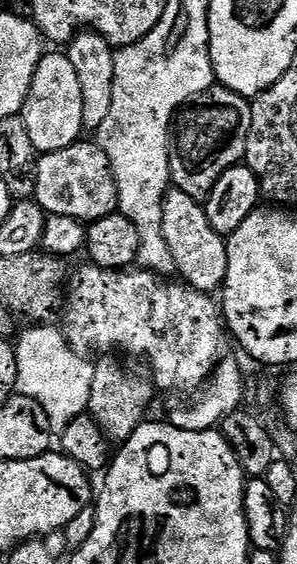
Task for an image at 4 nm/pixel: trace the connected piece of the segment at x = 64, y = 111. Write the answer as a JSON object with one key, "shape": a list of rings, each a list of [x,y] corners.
{"shape":[[[42,54],[25,102],[25,109],[21,114],[27,125],[32,144],[40,154],[69,147],[82,138],[85,125],[83,121],[84,100],[85,91],[81,87],[81,74],[69,60],[68,54]]]}

